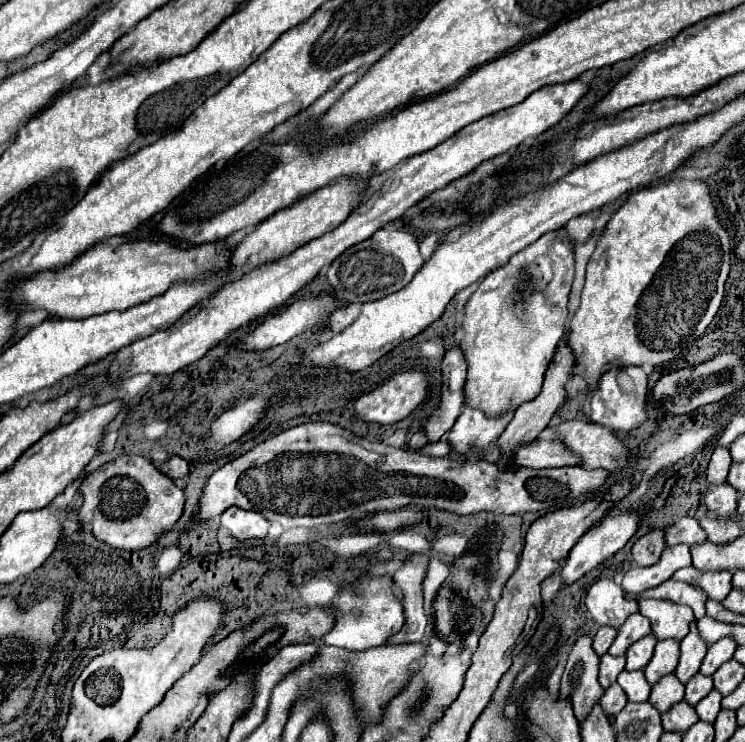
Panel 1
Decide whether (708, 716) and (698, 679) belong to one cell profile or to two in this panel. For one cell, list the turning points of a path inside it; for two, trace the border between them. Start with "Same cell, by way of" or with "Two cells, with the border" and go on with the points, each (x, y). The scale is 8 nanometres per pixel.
Two cells, with the border (695, 707), (703, 698), (705, 698), (705, 696), (707, 696), (707, 694), (709, 694), (709, 692), (711, 692), (711, 690), (714, 689)

